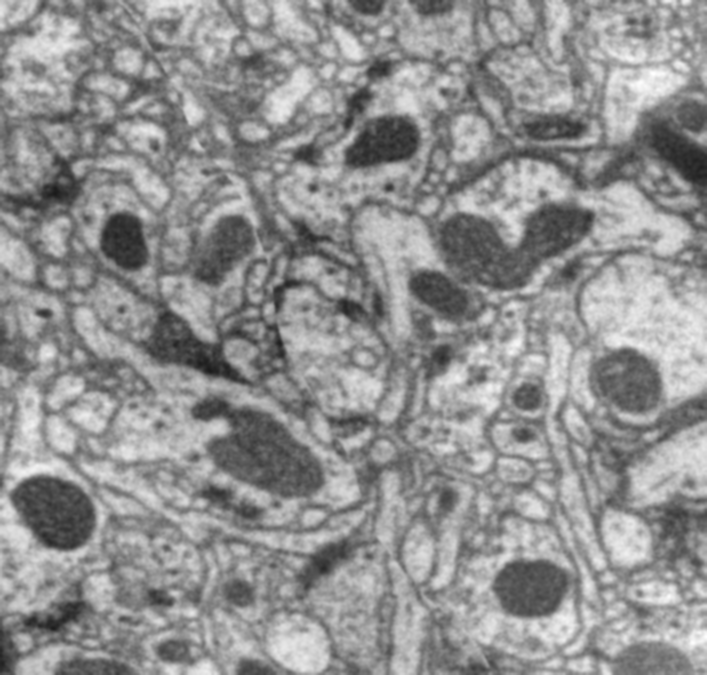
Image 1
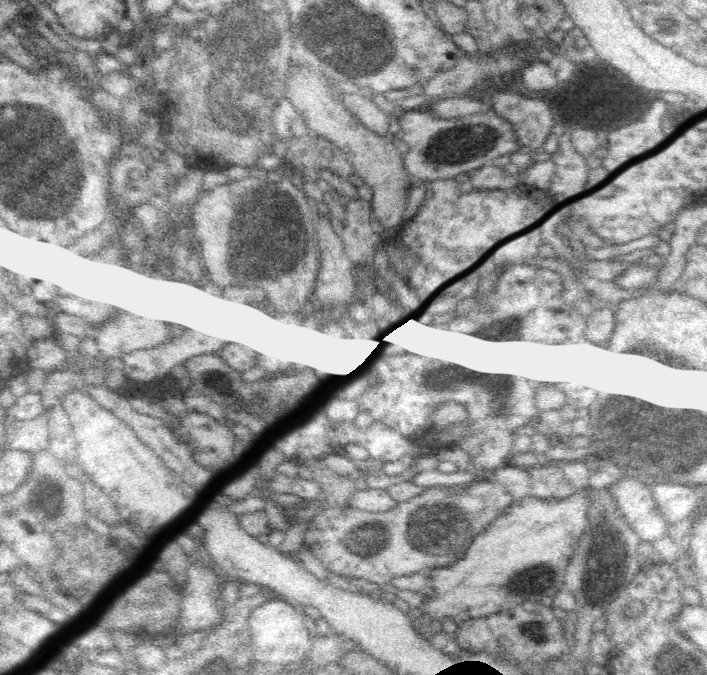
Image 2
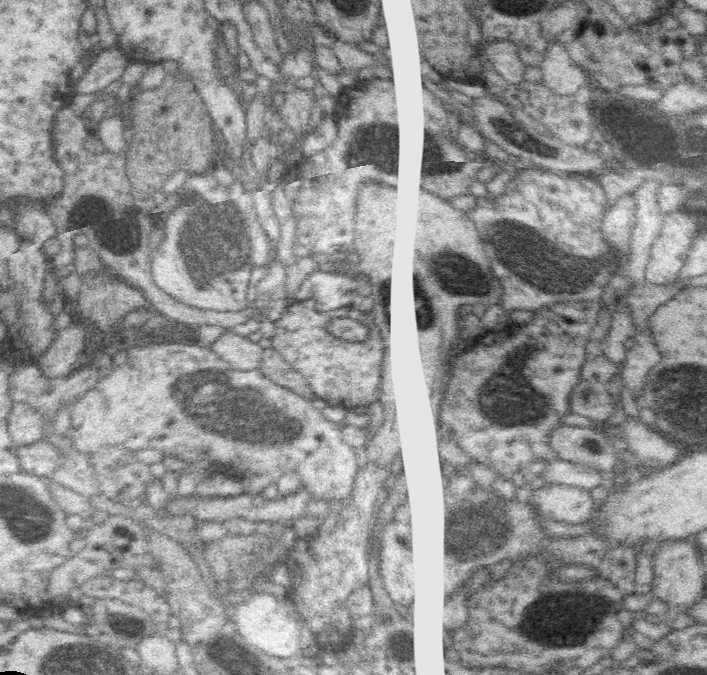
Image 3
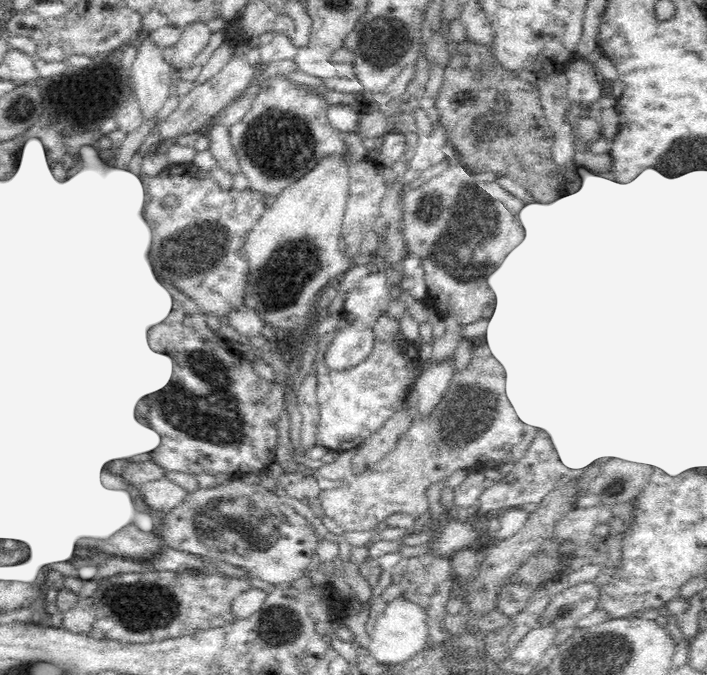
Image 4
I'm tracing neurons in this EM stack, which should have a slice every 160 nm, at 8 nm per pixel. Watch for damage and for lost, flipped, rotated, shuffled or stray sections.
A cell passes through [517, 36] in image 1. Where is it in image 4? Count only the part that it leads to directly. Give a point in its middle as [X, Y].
[193, 39]

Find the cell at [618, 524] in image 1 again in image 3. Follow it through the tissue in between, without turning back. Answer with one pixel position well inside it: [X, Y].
[680, 579]

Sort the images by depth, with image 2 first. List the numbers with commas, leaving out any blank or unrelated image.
2, 4, 3, 1

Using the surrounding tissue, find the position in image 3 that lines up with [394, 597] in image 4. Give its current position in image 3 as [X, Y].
[276, 592]

